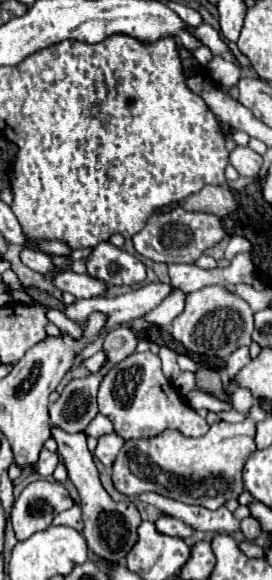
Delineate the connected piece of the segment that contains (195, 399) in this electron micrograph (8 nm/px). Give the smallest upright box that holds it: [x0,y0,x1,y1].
[185,389,231,413]

